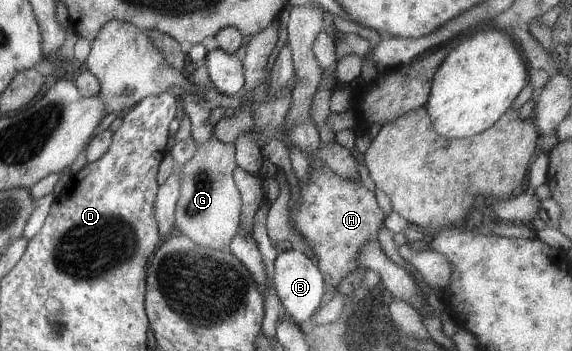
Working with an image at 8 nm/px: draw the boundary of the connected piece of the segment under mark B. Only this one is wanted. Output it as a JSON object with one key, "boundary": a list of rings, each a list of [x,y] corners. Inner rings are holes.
{"boundary":[[[299,250],[280,251],[275,259],[274,293],[280,298],[286,315],[295,323],[301,324],[312,317],[313,313],[322,305],[326,292],[324,274],[314,265],[304,252]]]}

